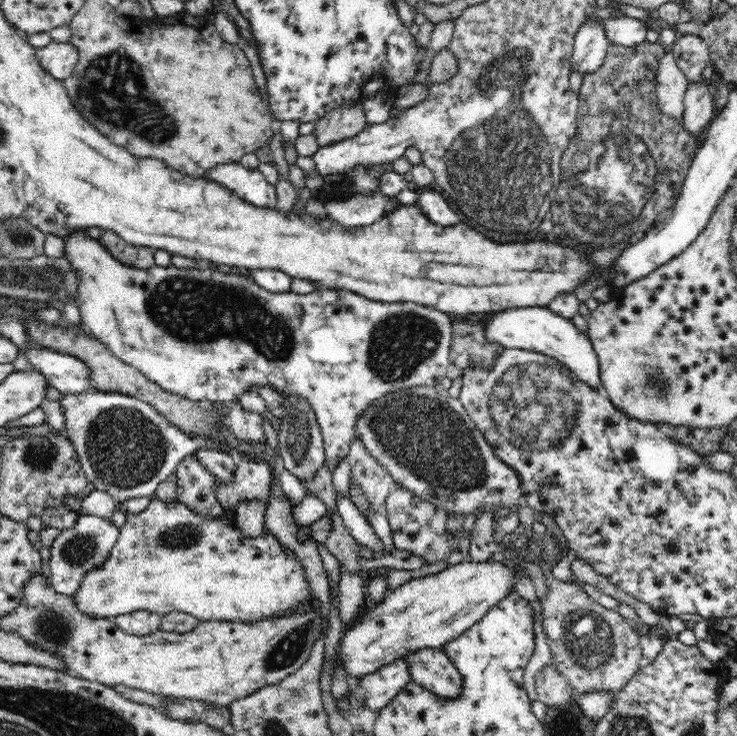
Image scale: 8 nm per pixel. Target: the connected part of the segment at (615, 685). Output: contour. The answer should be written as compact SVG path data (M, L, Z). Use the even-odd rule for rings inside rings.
M541 562L544 570L547 593L540 599L543 610L543 632L551 649L551 661L572 685L574 694L590 691L618 692L638 671L638 661L642 656L639 644L639 633L630 627L625 617L617 613L616 609L607 609L605 606L588 596L581 585L558 580L552 575L551 566Z

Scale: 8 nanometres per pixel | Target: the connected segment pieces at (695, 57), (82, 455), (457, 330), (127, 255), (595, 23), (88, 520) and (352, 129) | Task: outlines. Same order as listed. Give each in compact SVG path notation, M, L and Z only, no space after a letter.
M693 34L677 36L669 51L674 55L676 64L684 71L689 83L707 83L702 78L702 72L710 60L708 45L699 37Z
M104 391L82 392L82 394L62 394L60 401L66 418L66 428L77 452L80 464L86 476L96 489L106 491L114 497L114 501L122 502L121 512L126 512L123 505L128 498L140 498L154 493L158 484L174 474L178 463L189 454L213 448L225 452L216 439L190 438L182 430L173 426L162 413L154 410L152 405L122 393Z
M456 318L452 330L450 356L451 364L460 371L468 372L472 366L492 370L503 346L490 342L484 337L486 323L468 324L466 318Z
M102 231L98 240L114 258L126 266L147 270L155 265L154 251L150 247L128 244L119 234L112 231Z
M590 17L576 33L571 69L582 74L598 70L605 61L609 45L602 20Z
M81 513L72 528L61 530L54 542L51 544L50 581L52 588L58 594L73 596L74 592L80 588L84 576L92 570L101 568L108 560L112 548L119 537L119 528L110 518L104 519L96 515Z
M362 101L346 102L344 106L330 110L324 118L315 121L314 133L319 146L323 147L352 138L367 126Z

